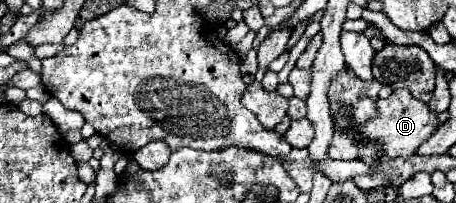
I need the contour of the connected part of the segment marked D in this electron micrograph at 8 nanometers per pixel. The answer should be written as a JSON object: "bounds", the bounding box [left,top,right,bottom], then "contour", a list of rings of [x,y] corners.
{"bounds":[359,88,439,162],"contour":[[[399,88],[393,90],[393,94],[385,100],[377,100],[377,110],[379,116],[373,118],[371,122],[359,126],[359,130],[363,134],[367,134],[367,138],[371,140],[379,140],[383,144],[383,162],[391,160],[391,158],[411,158],[415,154],[415,150],[419,148],[419,144],[423,144],[437,128],[439,128],[439,116],[421,100],[413,98],[411,92],[407,88]]]}

